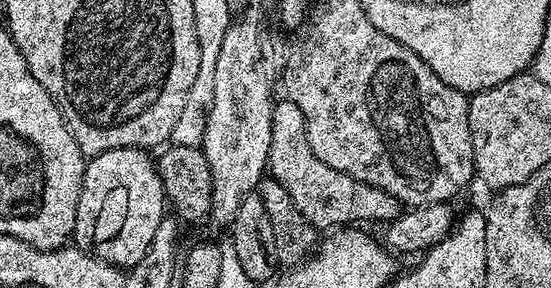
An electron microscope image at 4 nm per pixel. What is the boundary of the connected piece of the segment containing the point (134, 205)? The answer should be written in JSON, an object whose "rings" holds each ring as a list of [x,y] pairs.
{"rings":[[[143,148],[107,150],[92,157],[85,166],[85,177],[73,227],[76,247],[96,256],[98,260],[104,260],[106,264],[115,264],[122,270],[128,270],[139,262],[139,258],[143,258],[143,254],[147,254],[147,246],[151,246],[155,230],[166,214],[165,191],[154,157]]]}

